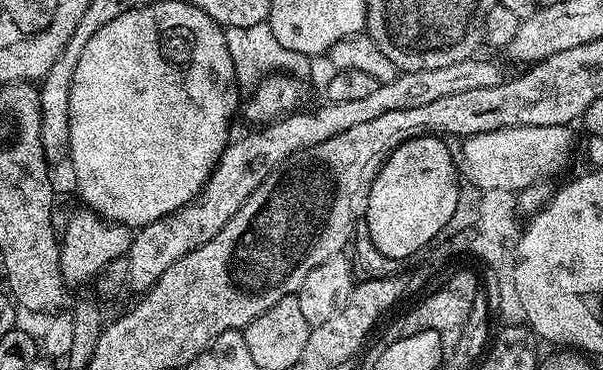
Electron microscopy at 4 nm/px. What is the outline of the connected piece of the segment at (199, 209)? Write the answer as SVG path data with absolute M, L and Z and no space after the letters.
M474 57L455 61L455 65L443 65L443 69L419 69L403 71L389 83L379 83L375 93L362 97L359 101L328 101L314 111L290 113L282 118L274 119L260 129L253 129L250 135L242 139L234 138L219 157L211 177L203 185L194 202L188 203L178 211L172 211L167 217L159 217L159 221L151 221L134 234L133 244L129 246L129 287L144 293L157 282L159 277L179 257L183 257L196 247L207 245L235 213L263 185L263 181L287 157L299 153L305 147L319 145L333 137L335 133L343 133L343 129L351 129L354 125L363 125L380 117L383 113L391 113L391 109L415 109L418 105L427 105L438 97L451 97L455 93L464 93L467 89L487 89L491 85L505 82L507 72L493 59Z

